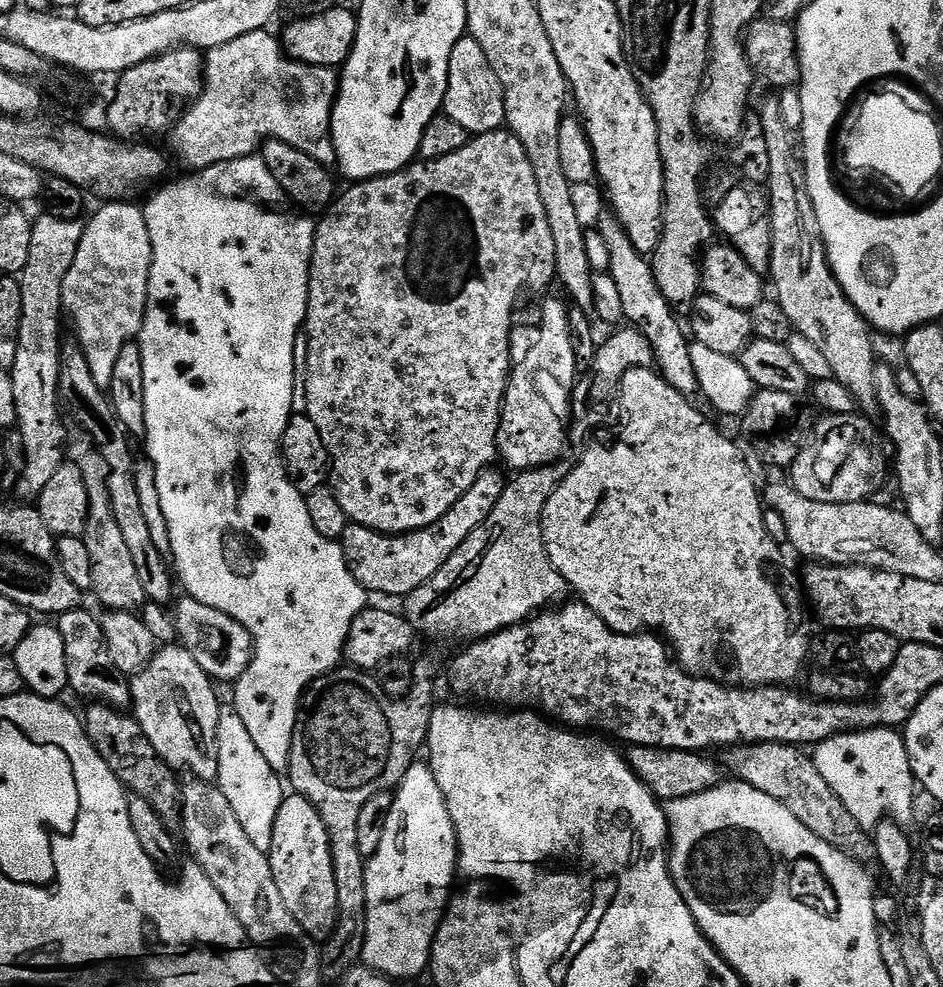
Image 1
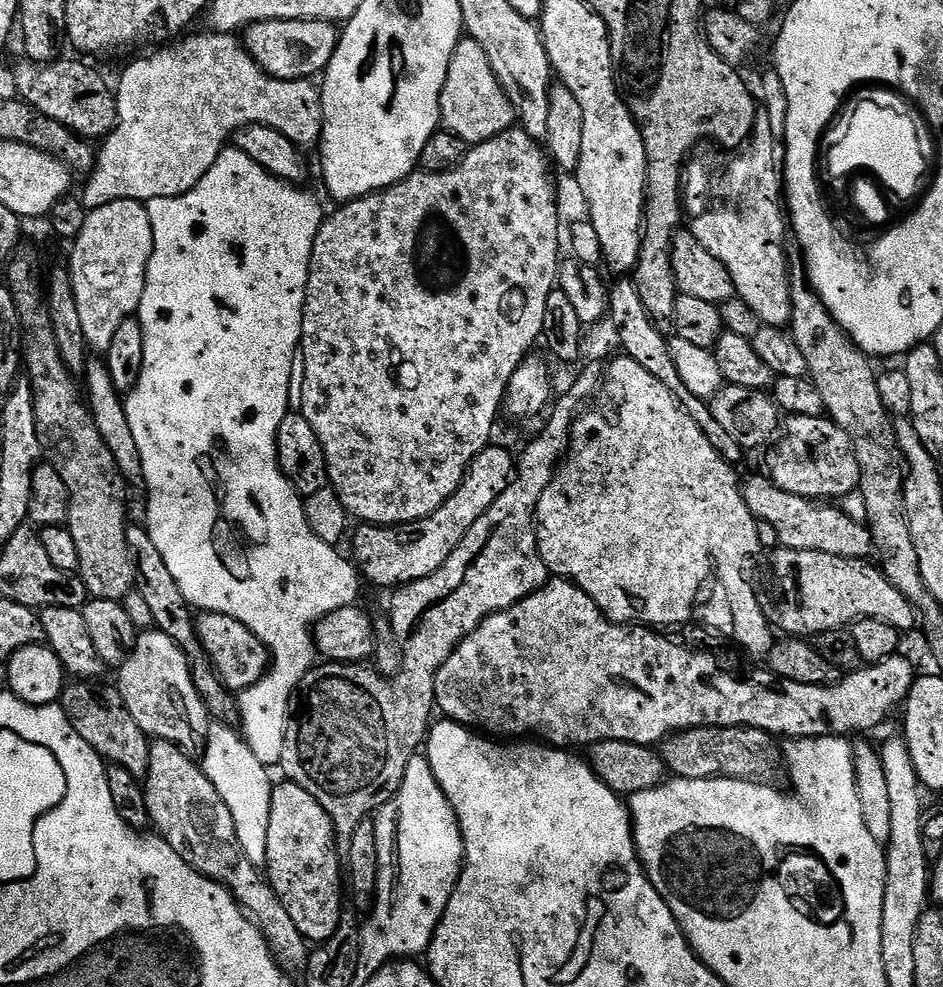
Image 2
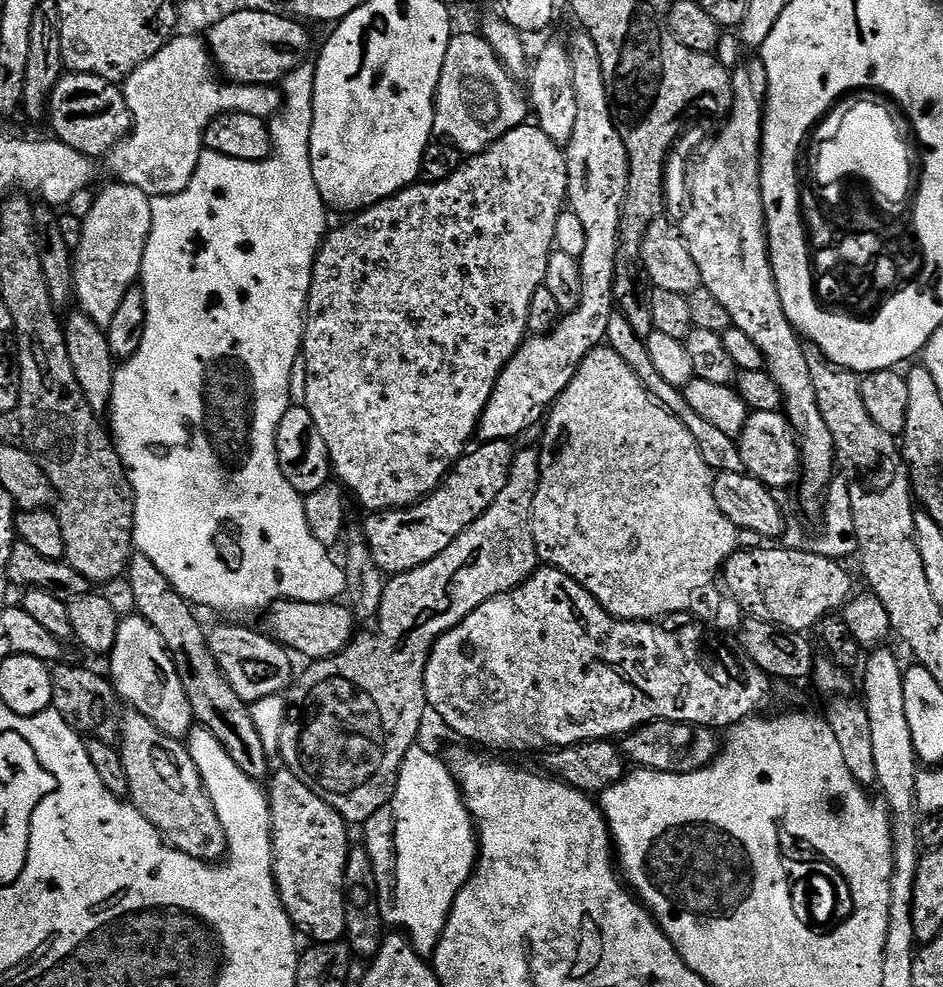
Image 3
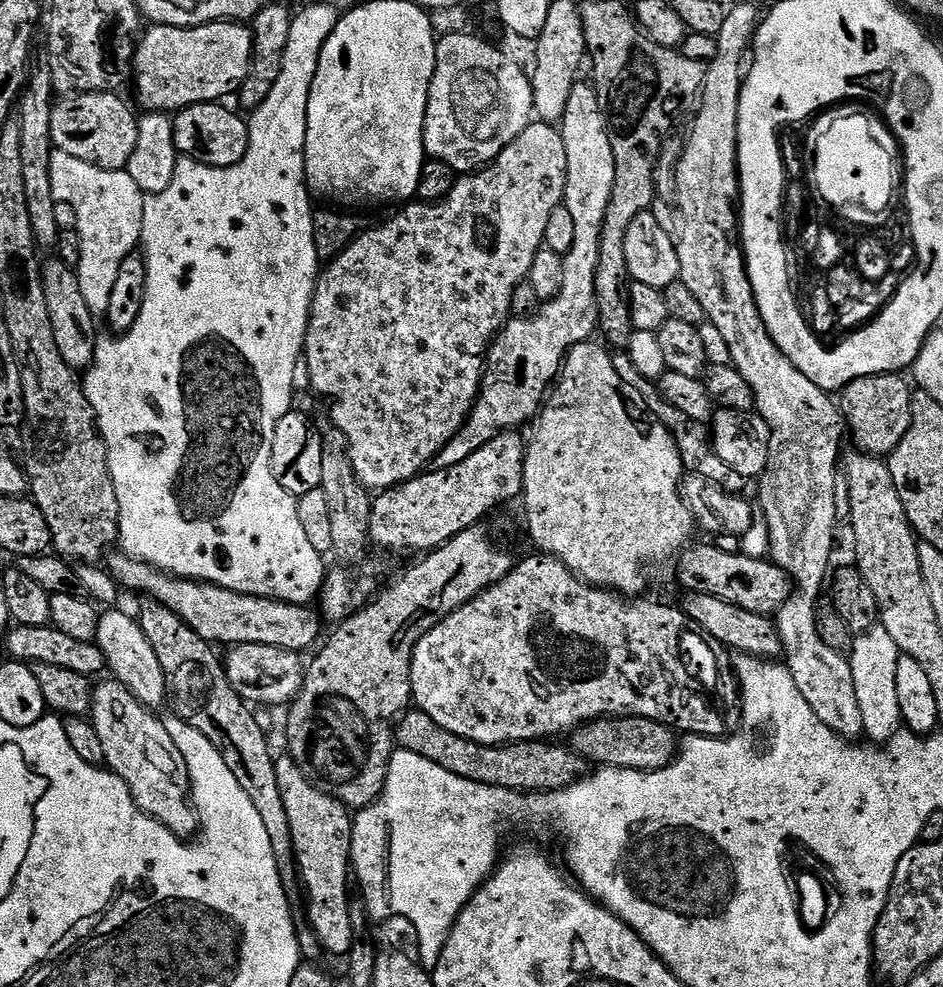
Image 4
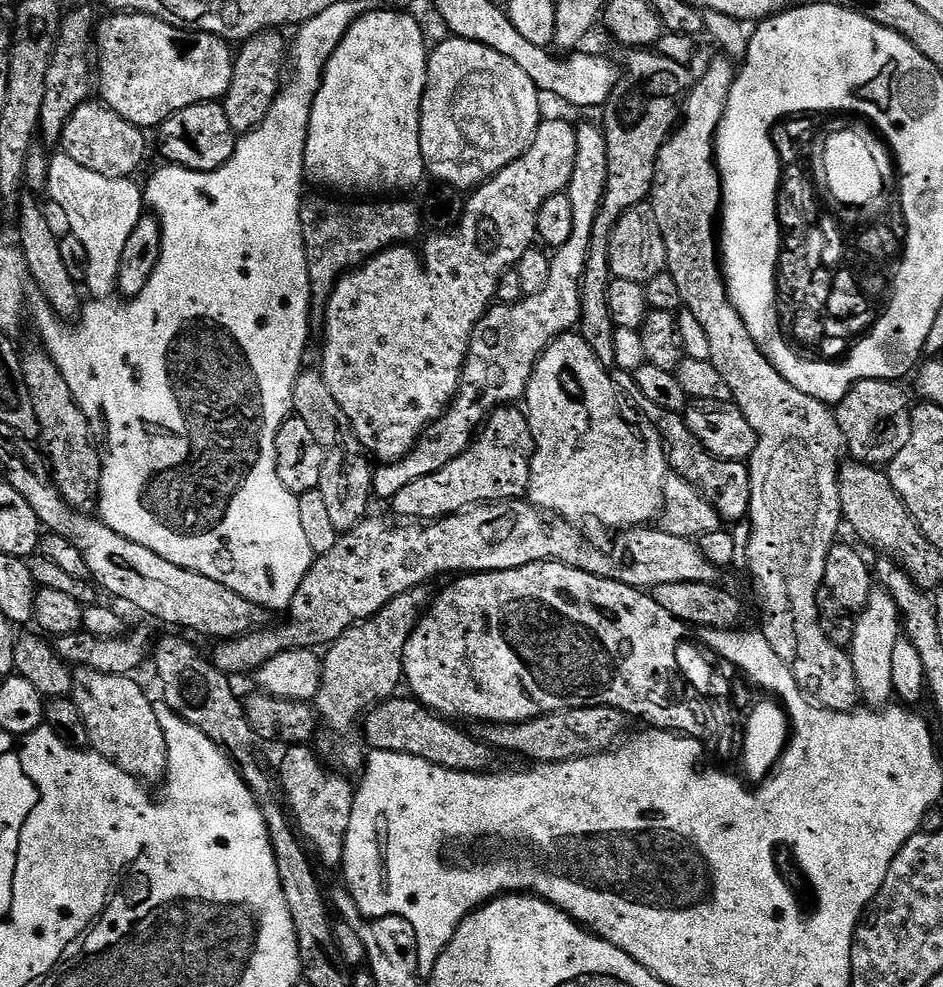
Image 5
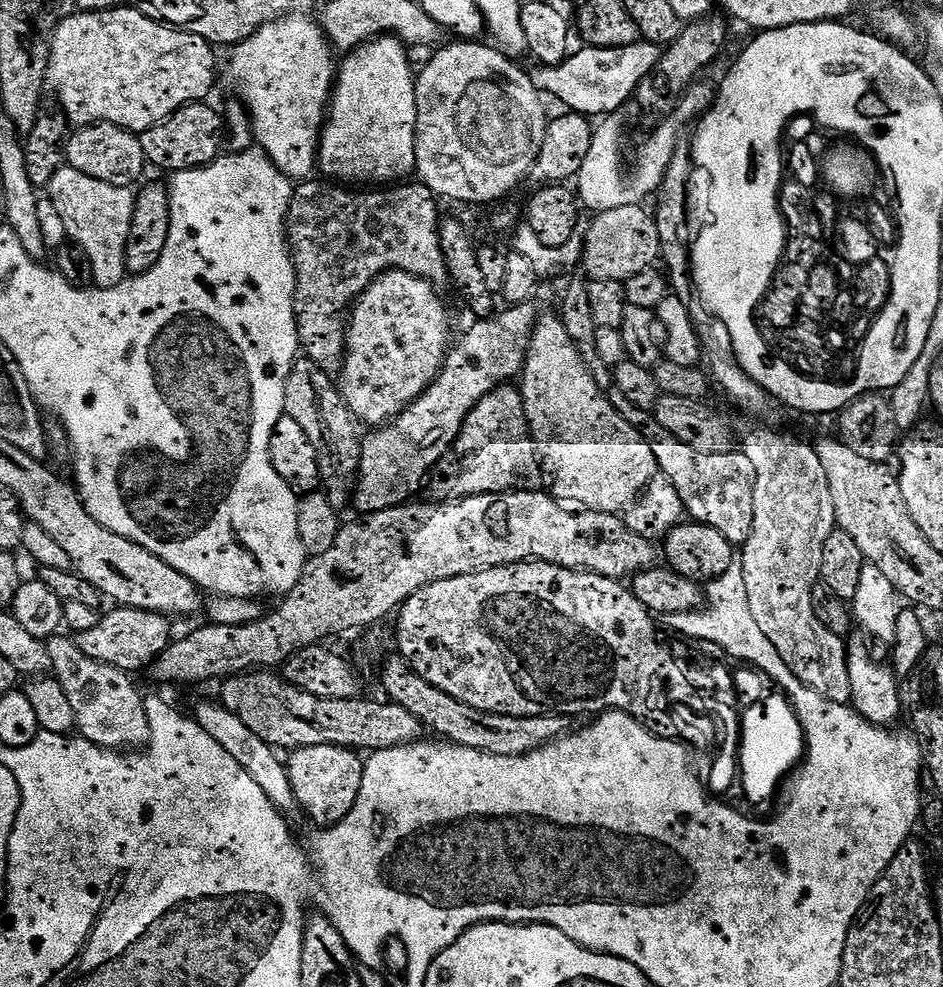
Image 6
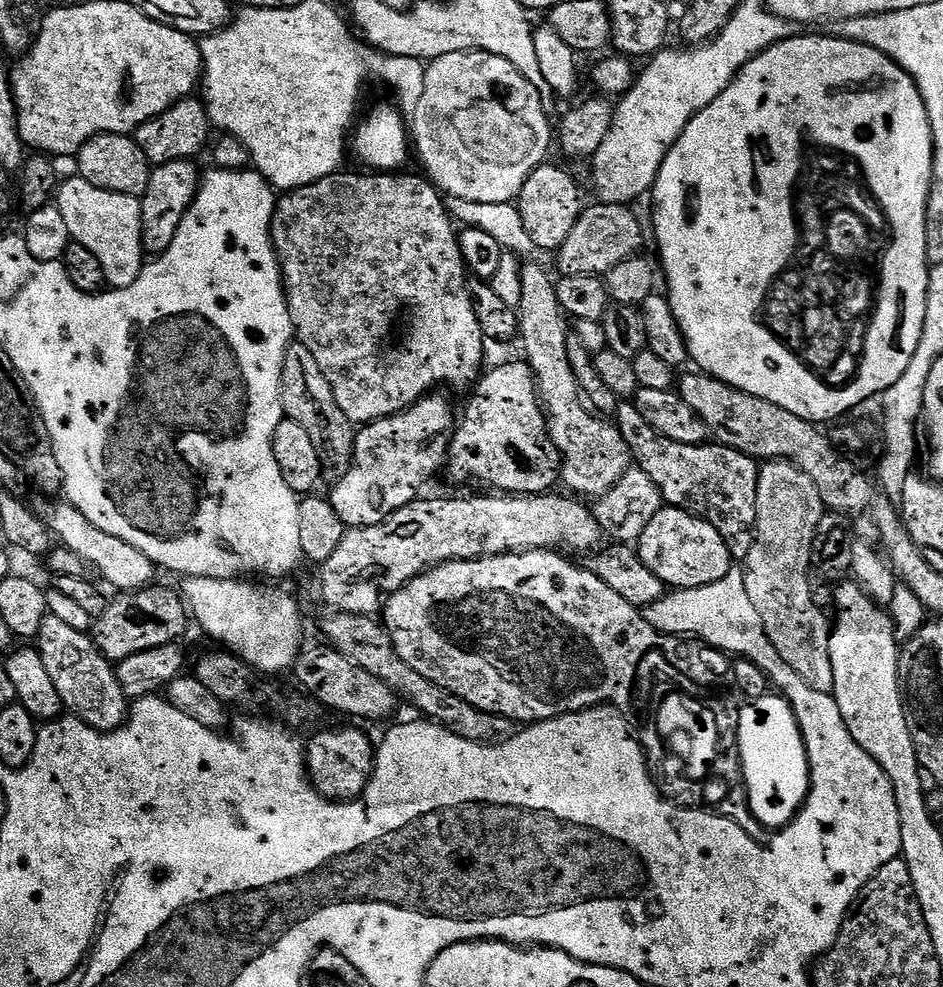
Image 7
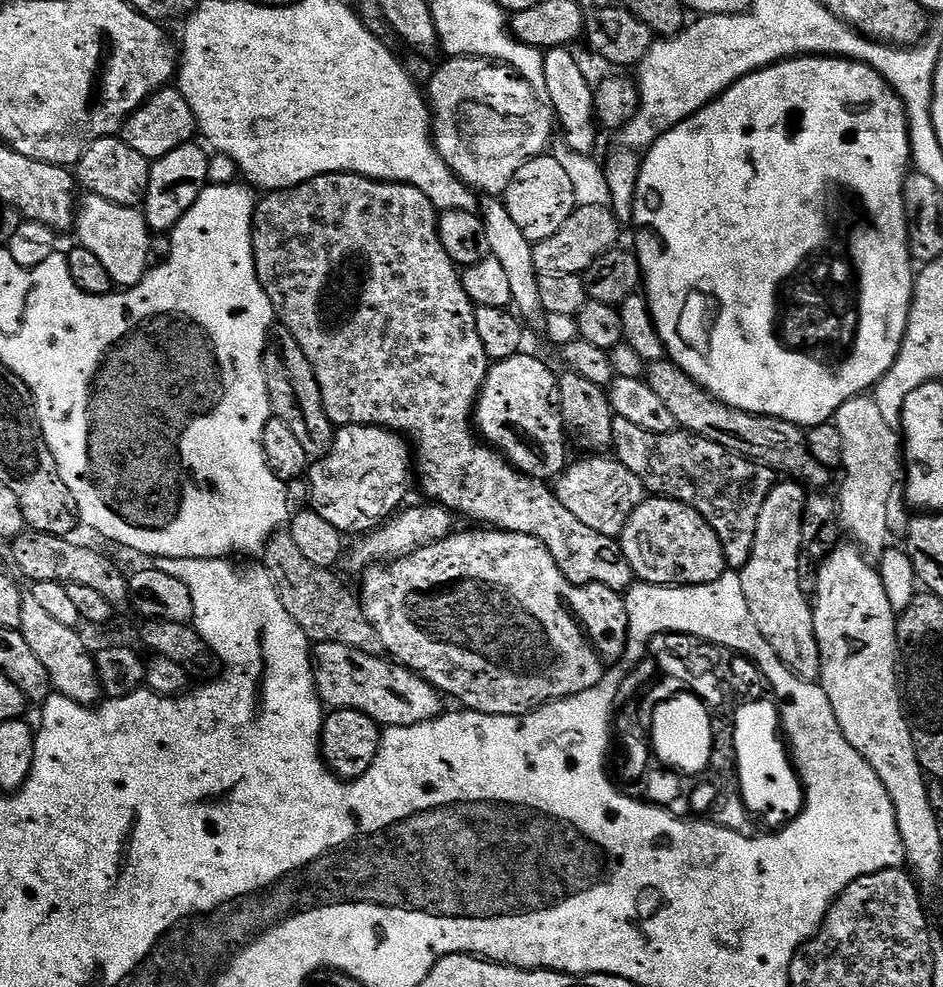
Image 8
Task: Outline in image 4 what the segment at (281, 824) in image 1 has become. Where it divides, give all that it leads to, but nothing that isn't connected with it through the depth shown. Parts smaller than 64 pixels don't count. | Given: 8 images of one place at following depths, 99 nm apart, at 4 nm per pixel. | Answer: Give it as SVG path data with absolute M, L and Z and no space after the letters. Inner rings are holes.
M284 754L277 759L276 773L278 774L278 790L282 790L282 803L286 805L286 818L290 818L290 832L292 834L292 841L294 842L294 848L296 850L296 866L300 874L300 882L302 885L303 895L308 896L308 913L306 913L306 919L313 932L320 939L321 949L325 953L333 952L334 955L340 956L340 958L347 957L348 951L352 948L352 942L354 939L354 933L352 930L352 910L353 905L348 904L348 876L350 880L350 865L352 863L352 822L354 819L353 813L349 809L345 808L343 802L334 799L333 796L328 796L316 785L311 784L306 778L304 771L299 768L292 760L292 757Z

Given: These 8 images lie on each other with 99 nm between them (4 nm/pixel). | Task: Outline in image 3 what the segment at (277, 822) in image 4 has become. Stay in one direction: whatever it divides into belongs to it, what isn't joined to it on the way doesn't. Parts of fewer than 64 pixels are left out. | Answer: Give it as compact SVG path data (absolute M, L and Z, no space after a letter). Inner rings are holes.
M139 554L133 555L128 562L126 578L134 590L136 612L146 622L150 622L154 626L154 630L158 630L158 634L162 634L162 642L168 647L174 666L178 670L178 678L182 678L186 698L190 698L195 723L199 727L210 730L210 734L214 734L214 738L218 738L218 742L222 742L226 754L230 754L230 758L234 758L234 762L238 762L238 770L242 770L242 774L246 774L257 782L263 781L263 776L265 775L265 779L270 772L270 767L268 768L270 753L262 746L262 738L258 738L258 726L254 726L251 707L245 704L242 698L238 698L238 694L234 694L234 690L230 686L230 682L226 682L218 662L214 662L214 654L210 654L208 645L208 632L196 621L196 616L192 613L195 612L193 605L184 600L182 594L178 594L178 590L174 590L174 586L170 586L166 576L158 570L158 566L154 566L154 562L150 562L150 558Z

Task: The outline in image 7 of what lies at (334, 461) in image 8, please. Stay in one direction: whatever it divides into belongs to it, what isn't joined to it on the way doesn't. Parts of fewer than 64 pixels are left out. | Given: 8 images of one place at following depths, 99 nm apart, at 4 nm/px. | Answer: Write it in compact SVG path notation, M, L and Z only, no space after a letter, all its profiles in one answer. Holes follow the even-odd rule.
M429 394L425 396L423 400L419 400L417 404L412 404L407 410L405 410L405 412L400 412L396 416L387 416L381 420L374 420L371 424L363 425L363 427L357 431L356 441L354 442L354 448L352 450L352 464L349 465L343 478L335 481L335 483L331 485L332 493L330 493L332 506L338 514L338 518L342 518L342 522L348 528L365 528L366 526L374 526L378 522L382 522L388 516L392 516L398 510L402 510L421 495L420 487L422 487L423 484L439 470L439 468L441 471L441 469L445 467L450 437L454 431L454 416L452 420L451 406L448 405L442 397L436 395L437 394Z

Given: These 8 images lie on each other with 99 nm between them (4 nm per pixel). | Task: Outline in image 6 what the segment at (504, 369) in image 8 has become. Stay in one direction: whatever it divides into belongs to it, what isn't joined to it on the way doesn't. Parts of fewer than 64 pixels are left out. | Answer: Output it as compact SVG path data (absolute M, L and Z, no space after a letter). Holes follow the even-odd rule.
M501 386L470 410L458 438L436 465L426 488L432 491L431 499L436 502L465 500L491 492L536 490L541 487L540 464L542 468L538 445L528 431L519 387Z

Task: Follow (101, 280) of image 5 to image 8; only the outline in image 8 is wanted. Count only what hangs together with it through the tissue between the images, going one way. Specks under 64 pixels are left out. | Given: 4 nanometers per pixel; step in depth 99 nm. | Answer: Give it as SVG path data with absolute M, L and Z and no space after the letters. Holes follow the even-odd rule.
M85 195L78 204L74 232L80 235L79 243L94 254L112 278L113 285L127 290L133 288L150 270L148 259L152 256L153 233L139 207L115 205L95 195Z

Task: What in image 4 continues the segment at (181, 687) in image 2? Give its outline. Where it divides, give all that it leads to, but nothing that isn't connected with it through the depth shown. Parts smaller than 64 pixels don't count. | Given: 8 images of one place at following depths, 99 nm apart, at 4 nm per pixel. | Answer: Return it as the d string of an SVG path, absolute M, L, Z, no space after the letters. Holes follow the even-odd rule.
M120 610L101 611L95 639L95 643L104 651L107 671L118 683L126 686L130 694L138 698L138 702L142 702L147 708L160 710L170 696L162 662L158 660L158 654L150 644L150 638L140 629L139 619L135 615L127 616L124 612L116 611Z

